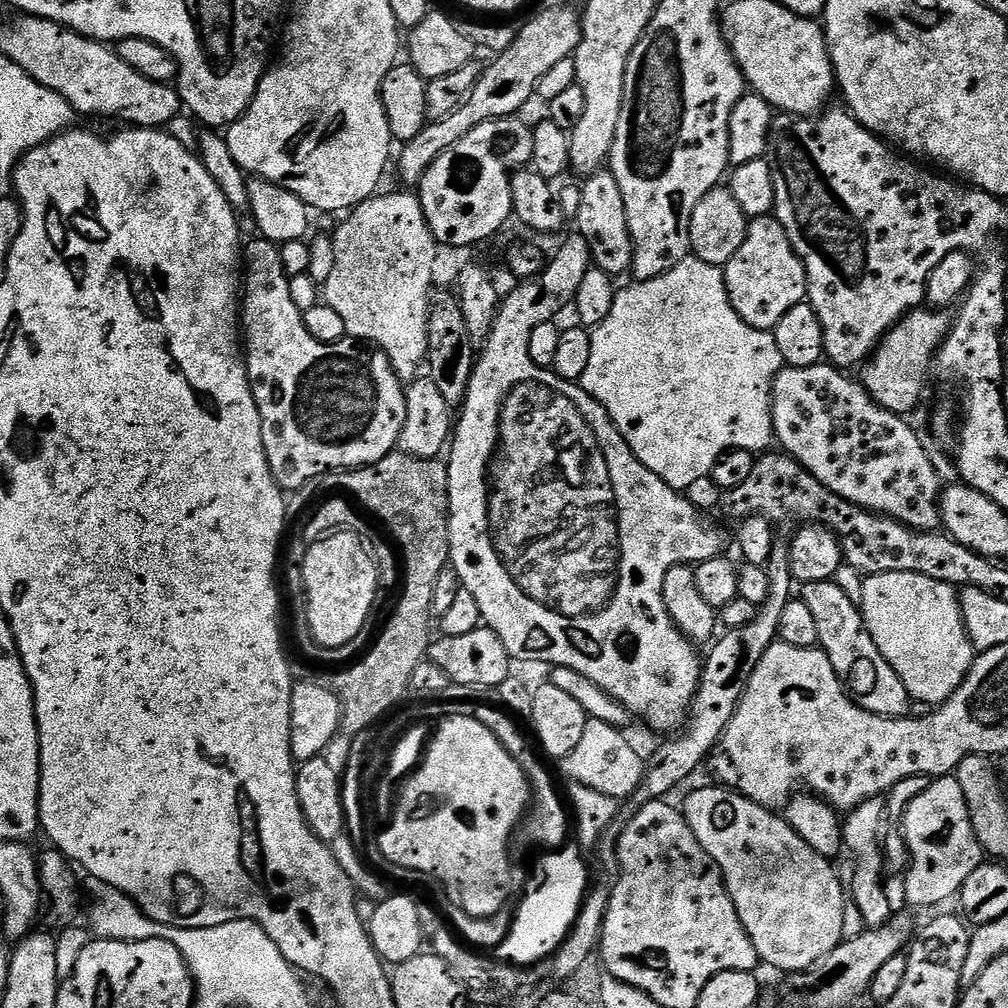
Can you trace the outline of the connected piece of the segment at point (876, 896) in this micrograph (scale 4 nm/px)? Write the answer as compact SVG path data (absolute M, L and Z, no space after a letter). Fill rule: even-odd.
M880 798L867 800L851 809L843 817L844 848L856 855L856 865L852 868L852 890L850 886L851 903L858 906L864 919L865 929L880 928L893 919L892 900L884 893L884 876L886 865L882 847L882 829L884 826L885 801Z

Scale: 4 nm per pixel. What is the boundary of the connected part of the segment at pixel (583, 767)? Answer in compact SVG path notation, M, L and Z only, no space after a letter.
M589 719L581 741L560 762L560 768L567 775L566 778L580 782L604 795L619 800L627 799L639 786L646 767L643 755L640 756L628 742L621 729L614 728L606 722Z

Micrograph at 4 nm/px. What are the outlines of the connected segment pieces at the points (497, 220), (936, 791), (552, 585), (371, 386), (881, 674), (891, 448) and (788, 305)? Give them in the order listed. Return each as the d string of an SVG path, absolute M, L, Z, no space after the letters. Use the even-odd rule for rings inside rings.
M519 115L504 116L500 120L487 120L470 134L458 138L450 150L446 150L426 170L418 185L420 205L424 217L437 245L453 244L456 248L468 248L471 244L480 244L488 240L504 223L513 219L512 210L512 177L510 170L520 170L531 165L534 142L532 128L520 121Z
M955 775L933 779L928 788L910 802L903 822L904 841L908 843L908 871L903 877L904 896L916 908L932 908L955 897L960 887L985 859L971 825L966 798Z
M572 234L572 237L557 250L556 257L553 258L552 256L551 259L547 261L544 272L541 273L540 276L535 276L530 280L523 281L523 283L519 285L521 288L514 289L509 296L507 293L507 295L501 299L500 307L496 310L496 321L492 327L492 333L489 334L488 339L483 341L482 344L484 353L482 353L481 356L479 353L478 359L475 361L468 393L466 394L462 407L459 409L458 419L454 424L454 435L450 441L450 451L446 456L446 463L448 465L448 537L450 538L450 550L448 554L450 557L450 567L456 572L459 583L463 588L470 594L474 594L474 599L478 601L481 621L483 621L487 628L494 634L498 634L498 638L502 638L508 655L513 661L525 660L528 664L548 664L547 666L578 670L578 674L586 674L586 678L590 678L590 682L602 686L602 690L606 690L606 694L610 694L618 703L623 704L627 712L633 717L644 716L645 722L648 723L654 731L664 732L662 734L672 734L688 719L688 711L691 706L692 697L697 692L697 688L700 684L702 656L696 653L697 645L689 640L688 637L677 628L666 610L666 602L664 601L664 579L669 570L679 564L695 566L702 560L709 560L715 556L725 555L724 532L714 521L707 520L707 518L704 517L707 515L701 514L694 505L689 502L687 495L681 494L677 489L671 488L666 481L662 478L658 478L658 474L646 470L646 466L642 466L642 462L638 462L638 458L630 450L626 438L622 438L622 434L614 426L610 414L590 394L586 394L586 390L580 387L579 383L571 380L564 380L556 375L555 372L546 368L540 368L530 358L530 330L534 330L534 326L542 326L542 322L555 321L557 319L556 315L558 315L567 304L569 307L569 305L575 301L576 295L578 294L578 286L582 286L582 278L587 274L589 267L590 257L588 255L588 243L586 242L586 238L582 238L579 234Z
M255 238L243 245L242 260L246 265L246 275L242 280L242 347L244 350L244 365L248 367L248 377L250 378L250 390L254 394L256 409L262 422L262 442L268 455L268 465L272 471L272 476L276 479L276 485L285 493L291 494L297 488L301 488L308 480L316 480L333 470L351 470L362 468L366 464L373 464L382 458L386 458L399 445L402 434L402 422L406 422L406 391L395 370L392 368L390 358L382 349L373 346L368 342L361 342L355 338L345 338L338 344L323 344L318 342L306 330L304 325L304 314L294 306L290 298L290 277L284 273L282 258L277 245L269 240Z
M820 580L816 584L803 585L802 599L818 625L818 647L830 658L830 666L838 674L849 696L858 707L870 714L889 716L892 720L907 717L910 712L910 697L902 678L882 658L882 650L874 646L868 627L864 624L864 613L860 611L857 601L852 600L832 580Z
M821 362L809 368L789 368L787 366L781 368L780 373L777 374L772 383L772 430L778 444L780 440L781 445L779 444L779 447L792 459L798 461L811 476L818 478L818 482L822 482L822 486L826 486L834 494L846 498L846 502L854 502L859 508L876 512L879 516L894 518L898 522L902 522L907 528L913 528L919 532L937 531L941 527L940 493L942 483L940 484L940 476L936 473L936 468L932 465L932 460L928 457L923 442L916 437L915 430L907 424L909 421L905 417L895 416L890 410L878 406L872 401L872 396L864 389L864 385L859 379L851 380L850 377L843 376L843 374L845 373L839 367L828 362Z
M772 214L755 217L749 223L746 242L738 246L738 254L734 254L734 258L730 258L730 262L724 268L724 281L734 310L751 328L763 332L772 332L778 326L778 322L782 322L782 318L786 318L786 314L794 310L794 306L805 303L808 294L804 263L798 258L786 230Z

